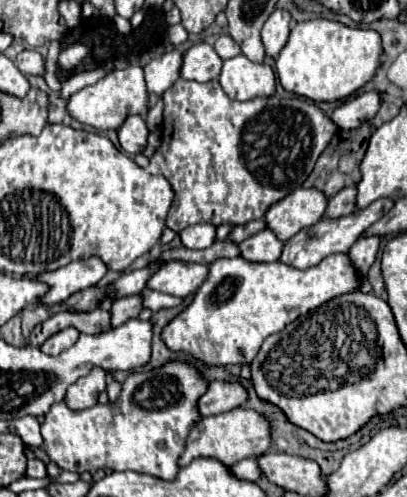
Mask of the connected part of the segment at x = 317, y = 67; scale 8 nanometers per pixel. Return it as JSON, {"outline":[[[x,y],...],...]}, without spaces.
{"outline":[[[311,19],[291,29],[289,41],[277,57],[277,77],[285,91],[317,103],[339,101],[375,77],[381,53],[381,35],[373,29],[347,27],[329,19]]]}

